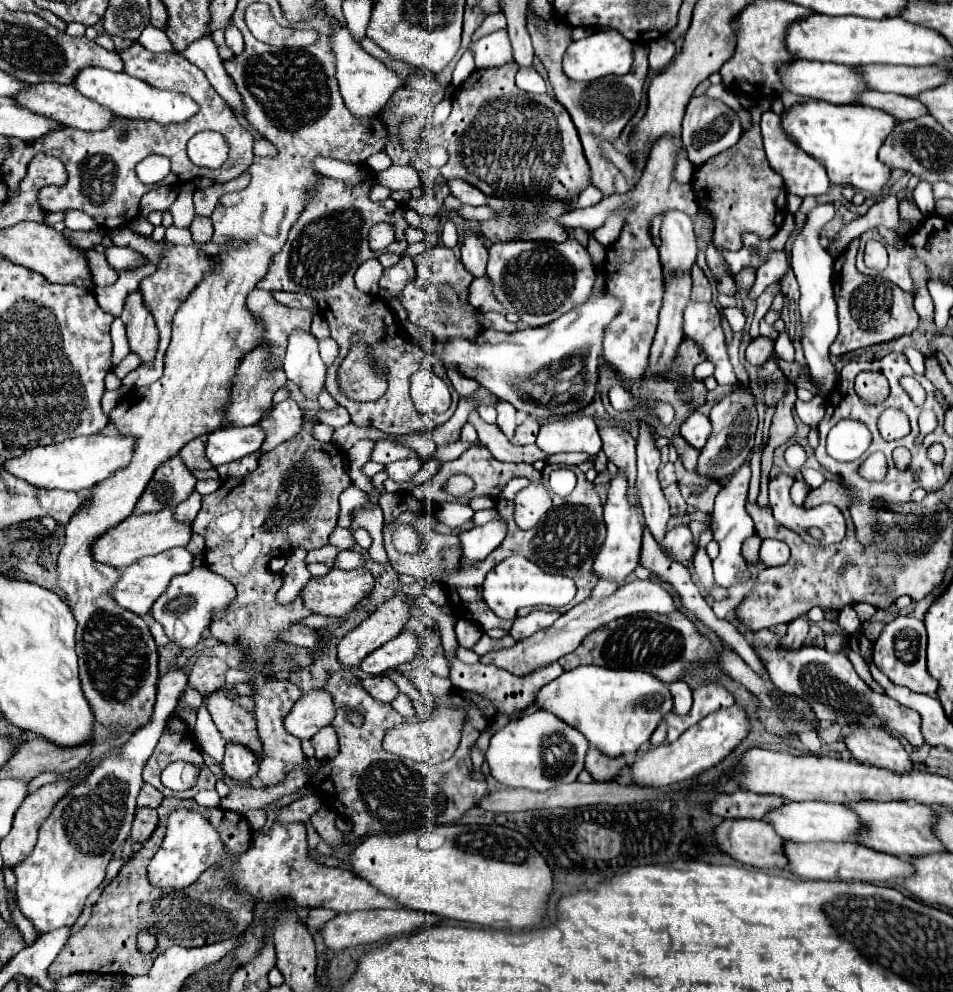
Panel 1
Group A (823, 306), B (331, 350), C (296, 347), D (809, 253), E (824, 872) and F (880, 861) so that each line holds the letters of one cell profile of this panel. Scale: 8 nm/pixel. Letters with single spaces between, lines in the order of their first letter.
A D
B
C
E F

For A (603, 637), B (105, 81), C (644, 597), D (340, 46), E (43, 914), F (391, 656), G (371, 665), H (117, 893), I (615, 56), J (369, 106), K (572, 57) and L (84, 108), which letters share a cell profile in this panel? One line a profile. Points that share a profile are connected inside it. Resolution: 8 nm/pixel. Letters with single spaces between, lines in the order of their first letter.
A
B
C
D J
E
F G
H
I K
L

